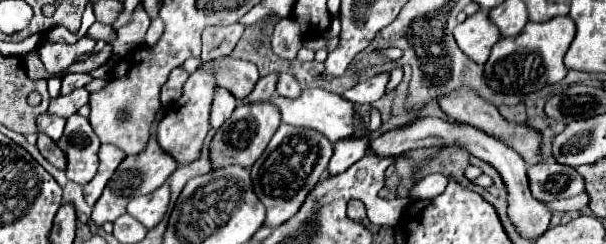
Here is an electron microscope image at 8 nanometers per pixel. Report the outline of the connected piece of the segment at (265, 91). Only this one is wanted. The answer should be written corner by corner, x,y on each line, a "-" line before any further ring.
272,73
272,75
266,75
262,77
254,91
244,99
244,103
252,103
252,101
268,101
274,93
276,93
276,81
278,81
278,73

